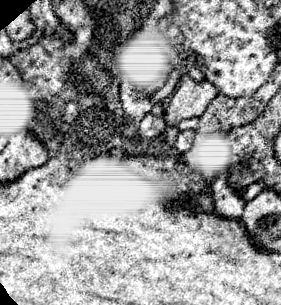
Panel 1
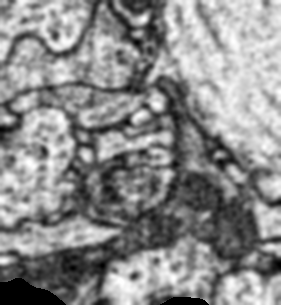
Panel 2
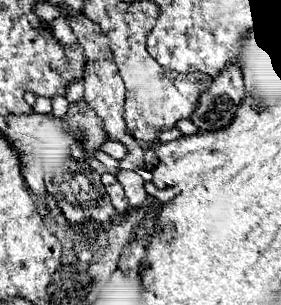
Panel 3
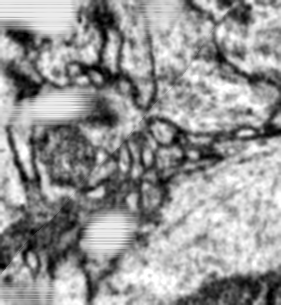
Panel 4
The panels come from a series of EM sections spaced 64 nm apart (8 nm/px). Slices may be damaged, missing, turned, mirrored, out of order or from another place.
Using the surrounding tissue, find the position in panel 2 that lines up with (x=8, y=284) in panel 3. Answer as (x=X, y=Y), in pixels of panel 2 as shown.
(x=204, y=293)

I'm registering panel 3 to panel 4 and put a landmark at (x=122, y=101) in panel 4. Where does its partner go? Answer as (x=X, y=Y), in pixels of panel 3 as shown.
(x=87, y=113)

